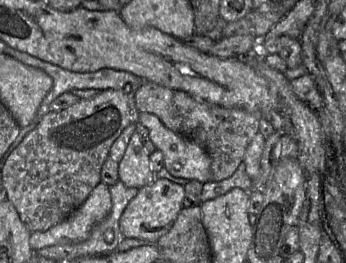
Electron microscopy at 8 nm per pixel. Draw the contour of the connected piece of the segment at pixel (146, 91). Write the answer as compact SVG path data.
M145 82L135 93L140 113L156 115L163 124L179 135L199 144L211 160L211 181L229 178L243 162L245 151L260 127L260 113L240 108L227 108L194 98L182 90L171 89L154 82Z

